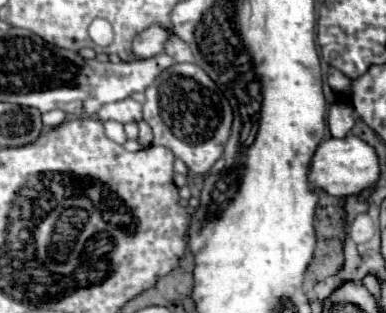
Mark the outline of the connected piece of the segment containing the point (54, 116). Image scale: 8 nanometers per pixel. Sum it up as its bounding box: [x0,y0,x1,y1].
[43,109,65,127]

